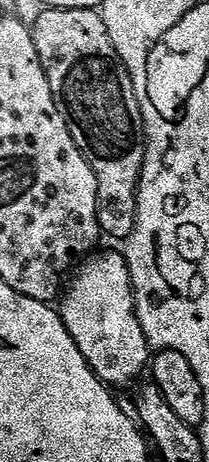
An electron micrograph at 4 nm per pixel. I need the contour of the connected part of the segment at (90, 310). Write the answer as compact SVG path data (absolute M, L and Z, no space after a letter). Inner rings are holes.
M102 251L92 254L78 268L74 278L70 280L69 286L61 299L61 304L63 303L61 314L69 337L73 337L77 349L81 349L81 353L91 367L93 374L102 383L107 384L108 388L116 389L115 387L129 386L142 371L144 374L148 370L153 351L147 345L147 338L141 329L141 321L135 312L135 290L133 289L126 254L119 252L118 255L115 251Z

